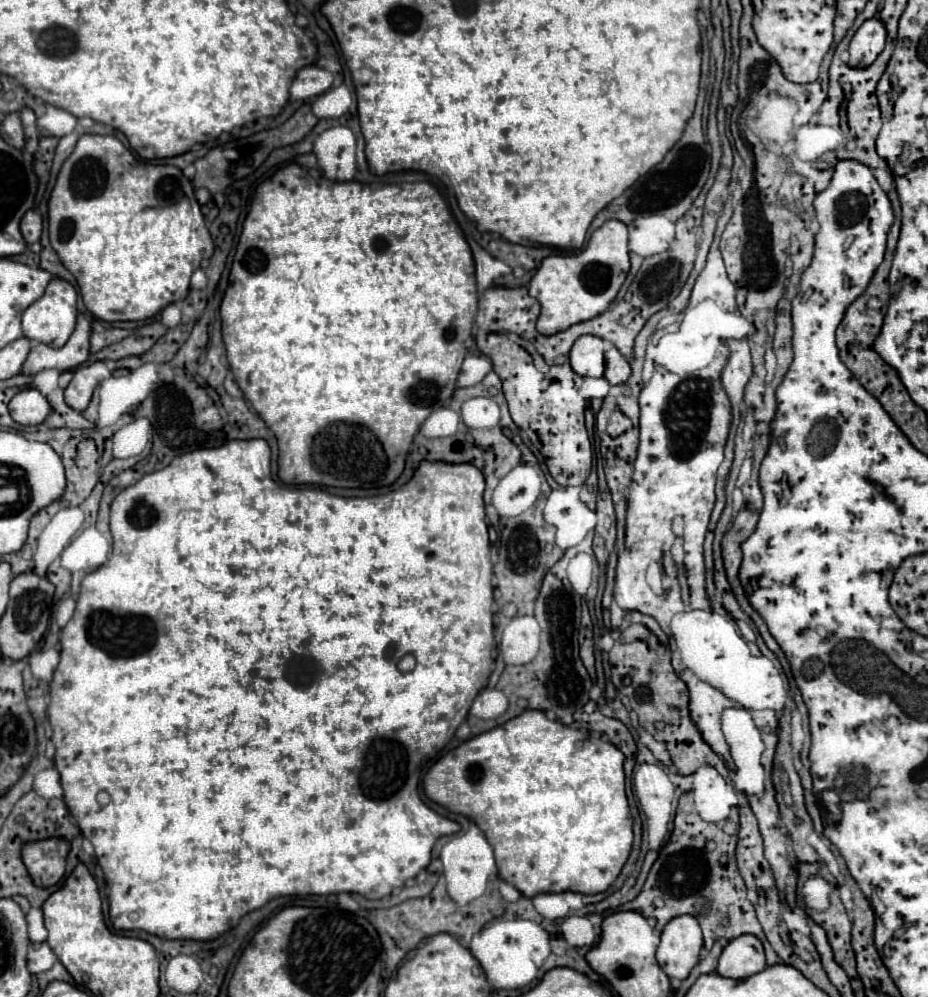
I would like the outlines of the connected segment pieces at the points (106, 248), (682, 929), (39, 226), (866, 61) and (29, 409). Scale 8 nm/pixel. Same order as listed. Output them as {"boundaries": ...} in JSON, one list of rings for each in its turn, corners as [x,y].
{"boundaries":[[[[83,134],[73,150],[73,154],[63,162],[61,172],[57,176],[57,184],[51,192],[49,198],[49,238],[53,250],[59,254],[63,266],[75,276],[79,284],[79,292],[83,298],[85,308],[99,320],[105,322],[123,322],[123,320],[147,320],[159,314],[165,306],[185,300],[189,292],[189,278],[193,270],[199,268],[201,260],[213,256],[213,240],[207,226],[205,218],[201,214],[201,206],[193,194],[193,184],[189,178],[183,176],[183,172],[175,166],[169,164],[141,164],[133,158],[133,154],[121,144],[119,138],[115,136],[97,136],[97,134]]],[[[677,916],[663,928],[657,962],[669,978],[685,980],[699,960],[703,934],[695,916]]],[[[29,210],[23,216],[23,220],[21,220],[21,234],[23,234],[25,242],[27,244],[37,242],[39,236],[41,236],[41,230],[43,230],[43,218],[41,218],[41,214],[35,212],[35,210]]],[[[879,18],[865,20],[849,44],[849,66],[869,66],[883,50],[885,40],[887,30],[883,28],[883,22]]],[[[25,388],[9,402],[11,418],[21,426],[39,426],[53,412],[51,402],[37,388]]]]}

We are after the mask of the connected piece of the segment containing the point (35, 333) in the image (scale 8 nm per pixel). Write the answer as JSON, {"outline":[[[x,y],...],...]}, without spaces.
{"outline":[[[53,278],[49,282],[45,294],[25,310],[25,314],[23,314],[23,334],[29,340],[45,342],[49,346],[63,346],[73,332],[75,320],[77,320],[77,292],[75,292],[75,288],[63,278]]]}

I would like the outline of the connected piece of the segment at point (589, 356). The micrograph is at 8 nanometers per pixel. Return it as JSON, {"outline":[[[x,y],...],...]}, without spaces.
{"outline":[[[581,336],[575,340],[569,358],[571,366],[579,376],[603,376],[605,368],[605,342],[599,336]]]}

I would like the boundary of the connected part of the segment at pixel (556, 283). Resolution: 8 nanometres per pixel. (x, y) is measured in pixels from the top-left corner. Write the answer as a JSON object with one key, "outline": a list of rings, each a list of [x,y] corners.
{"outline":[[[607,220],[601,228],[597,228],[579,254],[547,256],[529,282],[529,294],[541,304],[537,330],[545,336],[551,336],[605,312],[615,300],[627,272],[627,226],[619,220]]]}

